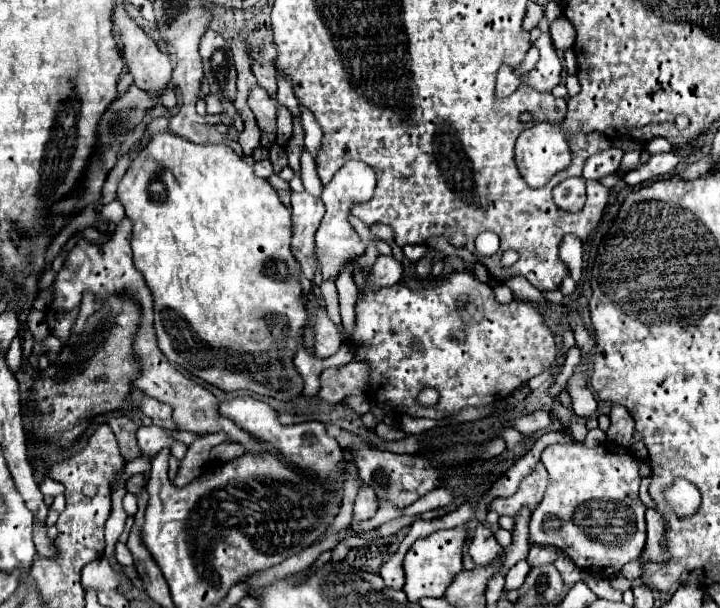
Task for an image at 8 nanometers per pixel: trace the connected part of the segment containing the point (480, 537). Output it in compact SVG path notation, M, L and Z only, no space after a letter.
M477 525L473 533L473 541L469 545L469 555L473 557L473 561L477 565L489 565L491 561L495 561L499 551L501 551L501 545L493 537L491 529L487 529L485 525Z

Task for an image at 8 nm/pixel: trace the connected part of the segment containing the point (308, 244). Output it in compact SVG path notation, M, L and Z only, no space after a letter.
M301 191L291 193L291 211L293 211L293 237L291 247L295 259L301 263L303 275L313 279L315 275L315 233L325 215L325 205L319 197Z

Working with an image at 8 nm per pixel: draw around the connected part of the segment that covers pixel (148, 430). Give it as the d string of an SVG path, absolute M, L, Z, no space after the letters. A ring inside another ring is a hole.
M149 425L149 427L139 427L137 431L137 441L139 447L143 451L143 455L155 455L159 453L163 447L171 447L175 441L175 431L173 429L163 429L157 425Z

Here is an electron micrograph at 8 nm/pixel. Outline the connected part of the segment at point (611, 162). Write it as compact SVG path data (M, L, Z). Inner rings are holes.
M609 147L607 151L591 155L585 161L583 177L585 179L601 179L601 177L617 171L619 163L621 163L621 157L623 157L623 151L619 147Z

